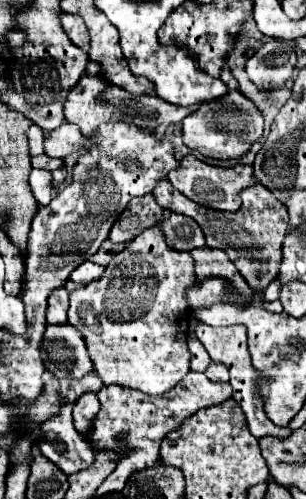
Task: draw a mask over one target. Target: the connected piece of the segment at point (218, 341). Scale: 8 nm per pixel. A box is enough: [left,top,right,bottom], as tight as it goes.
[194,321,290,437]

